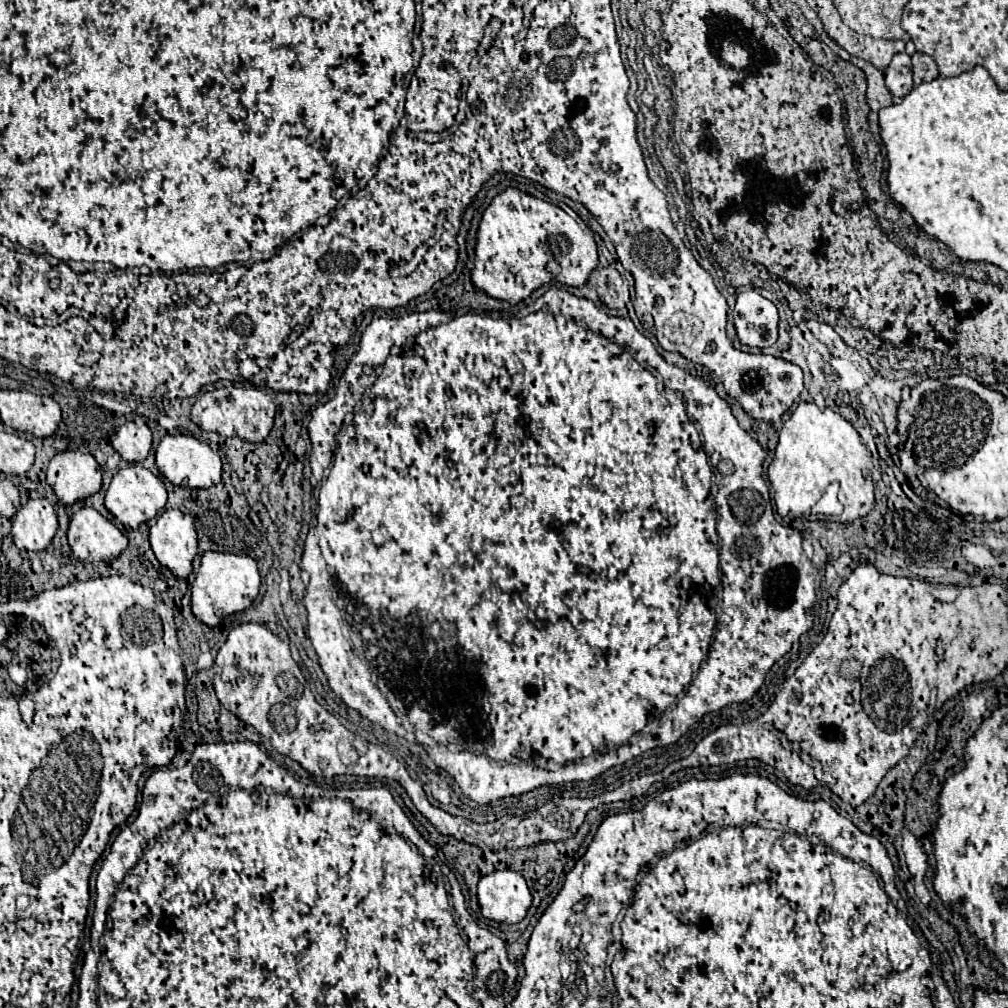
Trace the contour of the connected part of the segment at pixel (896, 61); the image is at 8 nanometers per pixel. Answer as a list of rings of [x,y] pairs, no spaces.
[[[896,54],[884,74],[884,82],[892,98],[900,100],[912,90],[912,62],[908,54]]]

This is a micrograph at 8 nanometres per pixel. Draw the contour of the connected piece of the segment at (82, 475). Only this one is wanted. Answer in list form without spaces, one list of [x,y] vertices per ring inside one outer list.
[[[60,452],[46,470],[46,482],[52,486],[64,506],[86,500],[102,486],[102,468],[92,454]]]

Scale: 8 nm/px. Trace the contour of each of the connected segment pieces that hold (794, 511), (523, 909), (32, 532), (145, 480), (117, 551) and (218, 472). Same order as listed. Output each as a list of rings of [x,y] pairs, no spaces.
[[[800,402],[782,426],[778,442],[780,444],[774,450],[774,460],[768,468],[768,478],[772,488],[776,490],[776,510],[784,522],[808,516],[812,506],[820,500],[830,482],[840,482],[840,502],[844,506],[844,511],[838,517],[838,522],[852,522],[856,518],[866,516],[874,508],[874,482],[870,467],[874,467],[876,463],[873,462],[870,450],[864,445],[858,431],[854,430],[852,424],[846,422],[840,414],[832,412],[830,408],[822,410],[812,402]]]
[[[512,870],[482,876],[476,896],[484,918],[506,924],[520,922],[532,904],[532,894],[526,886],[526,880],[522,874]]]
[[[46,498],[28,500],[12,520],[12,540],[20,550],[46,550],[56,532],[58,518]]]
[[[130,464],[114,474],[114,478],[106,490],[104,504],[106,504],[106,510],[120,524],[130,526],[130,528],[138,528],[142,522],[148,522],[164,508],[166,488],[164,488],[164,482],[158,476],[154,476],[150,470],[146,470],[142,464]]]
[[[92,506],[78,510],[68,528],[72,554],[82,562],[116,560],[128,548],[128,538]]]
[[[164,436],[162,442],[156,448],[156,466],[160,474],[172,482],[174,486],[184,486],[184,488],[210,488],[220,482],[222,476],[222,462],[216,452],[204,442],[200,442],[194,436]]]

